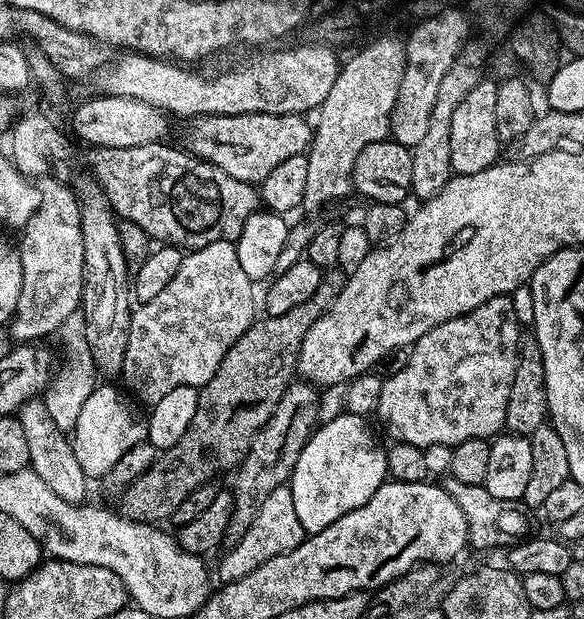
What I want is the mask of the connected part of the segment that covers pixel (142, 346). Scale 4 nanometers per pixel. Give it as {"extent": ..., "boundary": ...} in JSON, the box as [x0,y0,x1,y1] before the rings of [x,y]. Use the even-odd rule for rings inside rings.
{"extent":[120,242,255,407],"boundary":[[[214,242],[203,249],[187,252],[180,263],[180,271],[176,271],[172,277],[172,283],[168,283],[168,287],[164,287],[164,291],[151,302],[139,304],[133,310],[120,372],[120,377],[126,380],[125,388],[131,394],[134,392],[146,407],[152,407],[176,387],[206,385],[208,379],[216,375],[216,367],[220,367],[224,355],[233,347],[236,339],[240,339],[240,335],[244,335],[244,331],[255,324],[254,289],[255,282],[250,281],[240,267],[235,242]]]}

